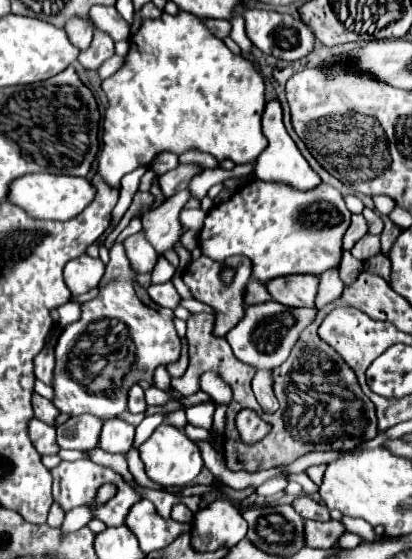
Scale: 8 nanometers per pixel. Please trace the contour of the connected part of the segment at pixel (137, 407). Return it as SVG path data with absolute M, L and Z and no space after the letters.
M132 385L128 389L128 411L130 413L144 413L146 401L144 401L144 391L140 385Z

